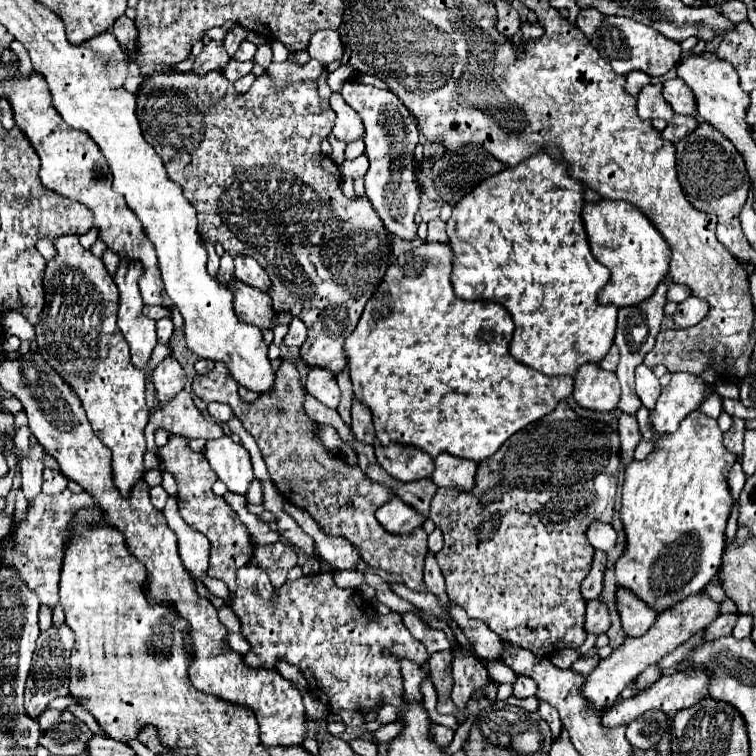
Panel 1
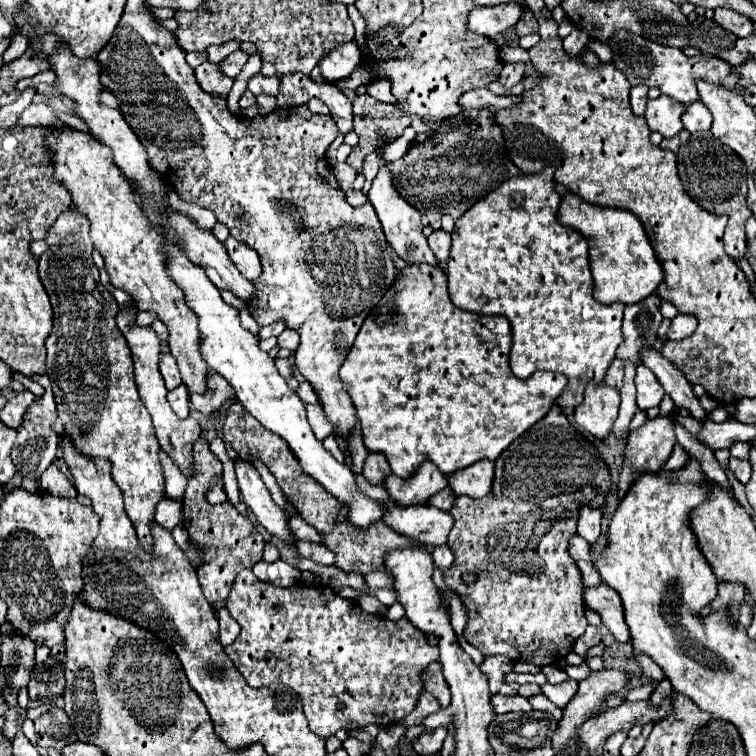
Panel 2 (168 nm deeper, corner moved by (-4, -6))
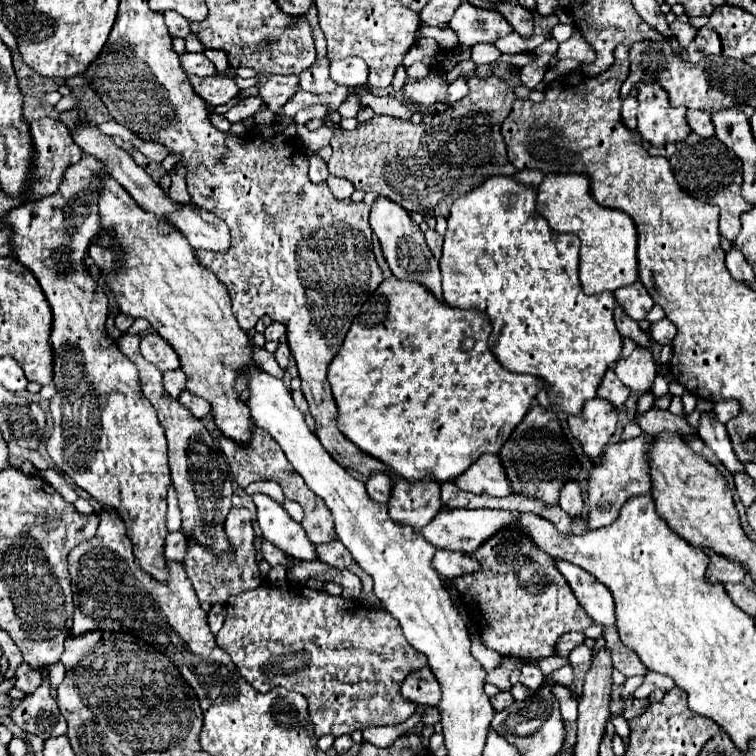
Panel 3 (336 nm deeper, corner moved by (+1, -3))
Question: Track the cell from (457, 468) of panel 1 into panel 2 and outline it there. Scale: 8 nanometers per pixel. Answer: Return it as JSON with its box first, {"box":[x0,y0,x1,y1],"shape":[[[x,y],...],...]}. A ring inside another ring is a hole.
{"box":[446,461,494,499],"shape":[[[476,461],[470,467],[456,471],[454,475],[446,475],[450,489],[456,495],[468,495],[472,499],[484,497],[492,487],[494,463],[492,461]]]}

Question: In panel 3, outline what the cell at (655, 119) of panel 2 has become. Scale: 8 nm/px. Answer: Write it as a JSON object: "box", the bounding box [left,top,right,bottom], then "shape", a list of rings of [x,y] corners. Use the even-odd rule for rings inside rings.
{"box":[637,82,691,146],"shape":[[[637,82],[637,130],[651,146],[683,142],[691,128],[687,124],[687,108],[671,108],[667,92],[659,84]]]}

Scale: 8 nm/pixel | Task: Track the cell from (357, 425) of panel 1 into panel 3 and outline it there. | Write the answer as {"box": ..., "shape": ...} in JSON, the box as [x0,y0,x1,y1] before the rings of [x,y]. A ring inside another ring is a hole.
{"box":[365,474,393,504],"shape":[[[377,474],[375,478],[369,478],[365,486],[367,486],[367,494],[375,502],[379,502],[379,504],[387,504],[389,502],[389,498],[391,498],[391,486],[393,486],[393,482],[391,482],[389,476]]]}

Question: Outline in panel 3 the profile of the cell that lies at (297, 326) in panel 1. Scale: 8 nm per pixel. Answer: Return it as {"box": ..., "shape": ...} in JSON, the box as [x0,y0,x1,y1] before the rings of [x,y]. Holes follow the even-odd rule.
{"box":[265,322,285,342],"shape":[[[271,322],[267,328],[265,328],[265,340],[269,342],[269,340],[277,340],[277,342],[281,342],[283,338],[285,338],[285,326],[281,324],[281,322]]]}

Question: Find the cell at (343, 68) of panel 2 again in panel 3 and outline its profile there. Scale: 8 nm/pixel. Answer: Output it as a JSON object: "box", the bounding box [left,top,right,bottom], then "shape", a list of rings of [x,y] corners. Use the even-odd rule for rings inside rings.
{"box":[331,58,369,88],"shape":[[[347,58],[347,60],[337,60],[331,62],[331,80],[337,84],[343,84],[347,88],[363,86],[367,82],[369,68],[361,58]]]}

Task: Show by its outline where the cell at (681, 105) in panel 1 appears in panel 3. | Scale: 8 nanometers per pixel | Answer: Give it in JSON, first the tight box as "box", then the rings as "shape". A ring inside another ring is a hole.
{"box":[687,112,715,138],"shape":[[[687,112],[687,120],[691,124],[691,130],[703,138],[711,138],[715,136],[715,126],[711,122],[711,116],[707,116],[707,112]]]}

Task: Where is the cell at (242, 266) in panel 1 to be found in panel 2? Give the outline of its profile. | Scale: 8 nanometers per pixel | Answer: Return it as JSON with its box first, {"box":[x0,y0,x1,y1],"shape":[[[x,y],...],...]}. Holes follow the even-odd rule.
{"box":[224,239,262,281],"shape":[[[226,239],[224,241],[224,247],[230,255],[230,261],[238,267],[238,271],[250,279],[250,281],[256,281],[260,275],[262,275],[262,265],[260,265],[260,259],[256,255],[254,249],[250,249],[248,245],[236,241],[236,239]]]}

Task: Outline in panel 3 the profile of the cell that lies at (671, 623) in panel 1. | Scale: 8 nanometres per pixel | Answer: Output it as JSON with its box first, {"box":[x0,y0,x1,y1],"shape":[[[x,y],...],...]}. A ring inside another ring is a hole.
{"box":[705,548,745,584],"shape":[[[705,548],[705,554],[709,556],[707,578],[711,582],[723,582],[723,584],[733,582],[733,584],[739,584],[743,580],[743,576],[745,576],[743,564],[739,564],[737,560],[729,560],[725,556],[719,556],[711,548]]]}

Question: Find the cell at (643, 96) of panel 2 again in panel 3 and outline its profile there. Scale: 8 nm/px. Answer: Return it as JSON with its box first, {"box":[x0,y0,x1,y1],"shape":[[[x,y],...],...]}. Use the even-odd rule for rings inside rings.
{"box":[621,96,637,130],"shape":[[[627,96],[623,100],[623,108],[621,108],[621,122],[631,130],[635,130],[635,126],[637,126],[635,114],[637,114],[637,100],[633,96]]]}

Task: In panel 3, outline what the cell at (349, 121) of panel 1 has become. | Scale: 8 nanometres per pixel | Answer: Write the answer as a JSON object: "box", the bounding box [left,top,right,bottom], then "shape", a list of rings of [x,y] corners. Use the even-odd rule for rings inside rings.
{"box":[299,56,337,94],"shape":[[[325,56],[321,60],[315,60],[315,64],[307,72],[301,72],[299,74],[301,90],[313,92],[313,94],[333,92],[337,88],[337,84],[331,82],[331,78],[329,78],[329,64],[331,64],[331,60]]]}

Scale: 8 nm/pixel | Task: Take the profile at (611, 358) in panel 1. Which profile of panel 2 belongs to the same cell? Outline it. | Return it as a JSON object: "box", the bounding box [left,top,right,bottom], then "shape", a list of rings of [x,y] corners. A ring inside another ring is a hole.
{"box":[604,359,624,389],"shape":[[[614,359],[608,373],[606,373],[606,377],[604,377],[604,383],[618,389],[622,385],[622,377],[624,377],[624,361]]]}

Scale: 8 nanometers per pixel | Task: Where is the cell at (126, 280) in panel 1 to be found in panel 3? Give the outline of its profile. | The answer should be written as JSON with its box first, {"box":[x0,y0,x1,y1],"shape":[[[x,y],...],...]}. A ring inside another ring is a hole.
{"box":[119,334,233,554],"shape":[[[123,334],[119,340],[119,350],[137,366],[139,370],[139,380],[141,380],[141,390],[143,396],[153,404],[157,410],[159,422],[165,428],[167,444],[169,444],[169,466],[171,466],[171,478],[173,486],[177,492],[179,508],[181,508],[181,532],[187,540],[193,540],[197,544],[203,544],[209,548],[213,554],[229,554],[231,544],[225,534],[225,518],[231,510],[231,496],[233,496],[233,482],[231,482],[231,472],[229,464],[225,458],[217,458],[219,450],[217,444],[213,444],[213,436],[205,428],[205,424],[195,418],[179,400],[171,398],[165,388],[163,388],[163,376],[161,370],[143,360],[139,352],[139,336],[129,336]]]}

